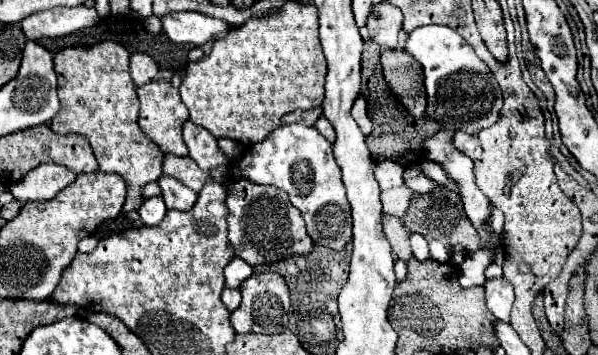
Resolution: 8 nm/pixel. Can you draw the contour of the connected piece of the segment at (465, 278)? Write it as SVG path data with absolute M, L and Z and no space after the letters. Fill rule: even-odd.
M489 250L485 252L475 252L475 254L467 254L463 264L461 264L461 276L459 282L467 288L467 286L475 286L475 284L485 284L485 268L493 262L493 254Z

